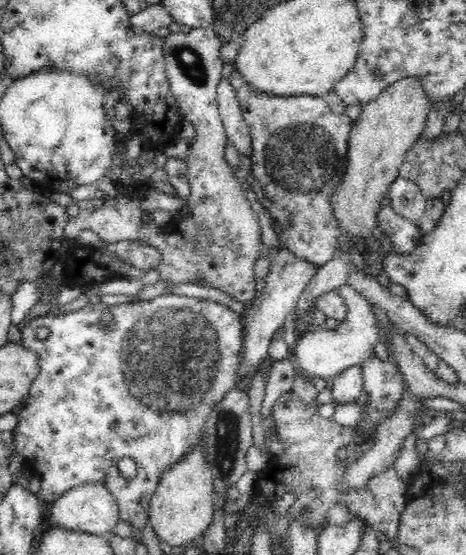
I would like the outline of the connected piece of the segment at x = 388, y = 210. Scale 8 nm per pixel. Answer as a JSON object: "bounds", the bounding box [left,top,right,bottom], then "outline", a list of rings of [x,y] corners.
{"bounds":[377,196,422,254],"outline":[[[387,196],[382,200],[377,227],[388,235],[396,252],[412,254],[422,244],[422,231],[417,224],[394,212]]]}

